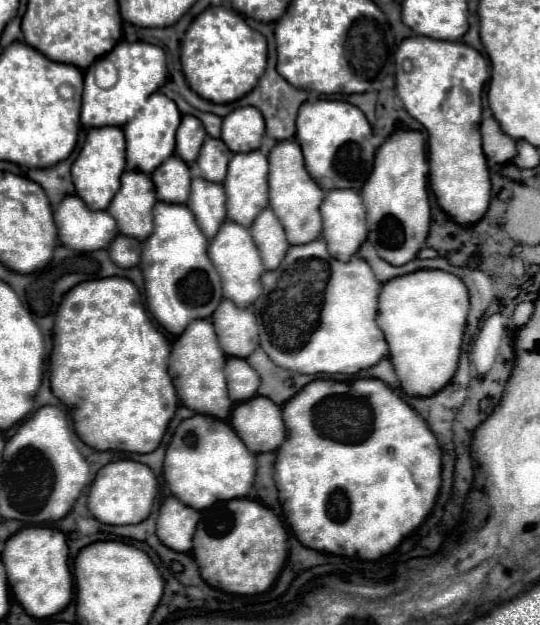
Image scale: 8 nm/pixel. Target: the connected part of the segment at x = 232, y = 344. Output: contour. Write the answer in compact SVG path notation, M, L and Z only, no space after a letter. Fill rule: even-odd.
M223 300L211 322L227 356L247 358L259 346L259 324L251 308L237 308L233 302Z

